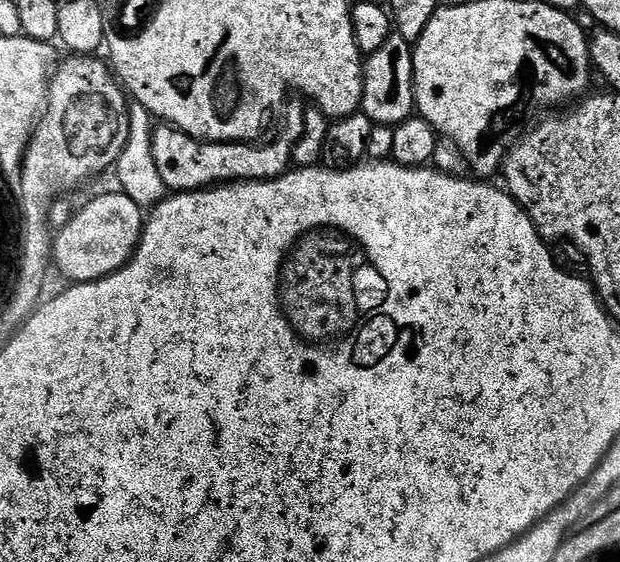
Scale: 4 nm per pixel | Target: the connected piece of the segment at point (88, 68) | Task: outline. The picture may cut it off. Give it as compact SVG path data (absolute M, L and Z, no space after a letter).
M87 55L68 57L53 70L47 102L32 132L36 147L28 144L31 151L44 151L44 167L56 167L56 191L60 196L107 167L115 168L130 137L129 96L109 64L101 59Z

